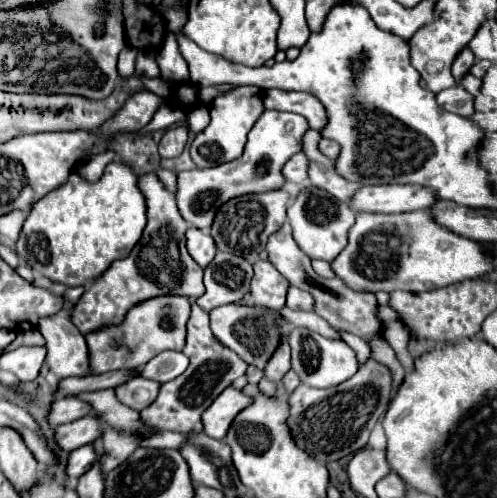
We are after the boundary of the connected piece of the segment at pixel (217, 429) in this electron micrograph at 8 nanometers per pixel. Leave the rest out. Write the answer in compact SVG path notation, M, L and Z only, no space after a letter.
M226 388L202 414L204 434L210 438L216 438L216 440L224 440L224 436L232 424L232 418L236 418L236 414L240 410L244 410L244 406L248 406L248 402L250 402L250 398L244 396L240 390Z

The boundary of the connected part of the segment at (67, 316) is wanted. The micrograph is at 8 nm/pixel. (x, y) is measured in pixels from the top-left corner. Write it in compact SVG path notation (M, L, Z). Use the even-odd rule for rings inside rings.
M66 304L60 312L40 318L38 332L46 340L46 364L62 380L68 376L88 374L86 340L72 322L74 304Z

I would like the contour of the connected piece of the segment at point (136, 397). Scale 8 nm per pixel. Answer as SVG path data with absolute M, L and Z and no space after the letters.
M136 376L136 378L128 380L126 384L122 384L122 388L116 388L116 396L122 404L140 412L154 402L154 398L158 396L160 386L162 384L158 384L156 380Z

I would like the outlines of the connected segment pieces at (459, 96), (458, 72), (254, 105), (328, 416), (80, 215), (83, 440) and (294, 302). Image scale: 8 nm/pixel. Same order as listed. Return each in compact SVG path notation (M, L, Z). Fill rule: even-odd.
M452 86L452 88L438 92L436 100L438 100L440 108L444 108L446 112L452 112L452 114L458 114L458 116L470 116L474 112L472 96L462 86Z
M464 48L464 50L456 56L456 60L452 62L452 74L454 74L456 82L460 82L460 78L470 70L470 66L472 66L474 62L476 62L476 58L474 58L474 54L472 54L470 48Z
M236 86L222 96L216 98L210 106L210 124L196 134L192 146L190 146L190 156L198 168L214 168L226 162L236 160L246 144L246 134L254 126L254 122L260 118L264 112L264 102L262 102L262 88L258 86Z
M368 358L358 372L334 386L334 388L310 388L306 384L300 384L294 394L290 394L290 418L288 426L292 430L292 436L296 444L306 450L312 458L320 462L340 460L348 454L354 454L360 450L368 436L378 422L378 418L384 416L384 410L388 408L388 400L392 394L392 370L374 358Z
M112 160L106 168L100 180L88 182L78 172L72 172L68 182L60 186L60 190L48 192L44 198L40 198L36 204L32 204L32 210L24 222L24 228L20 232L20 240L16 244L18 256L38 274L60 282L64 286L84 286L88 280L98 278L104 274L104 270L116 260L130 254L132 246L140 240L144 226L146 226L146 198L142 190L138 188L138 174L132 170L132 166Z
M96 414L54 428L54 440L58 448L64 452L72 452L80 446L86 446L92 440L96 440L100 434L102 434L102 420Z
M290 286L288 296L286 296L286 306L292 310L312 310L312 296L300 288Z

